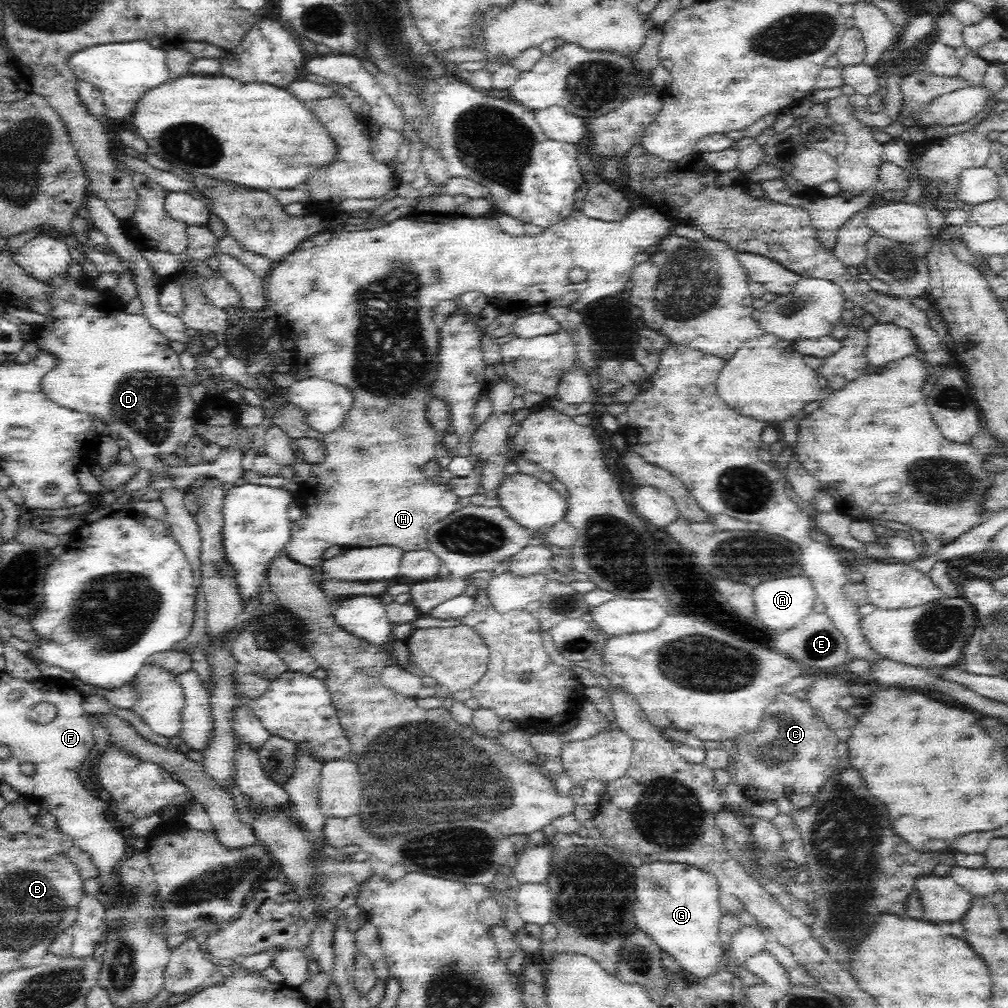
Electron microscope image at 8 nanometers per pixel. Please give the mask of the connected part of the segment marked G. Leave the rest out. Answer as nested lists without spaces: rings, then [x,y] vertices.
[[[653,862],[638,867],[635,876],[634,918],[637,928],[652,938],[664,952],[668,952],[682,970],[702,978],[712,974],[722,958],[718,928],[719,920],[724,915],[715,874],[685,863]]]

